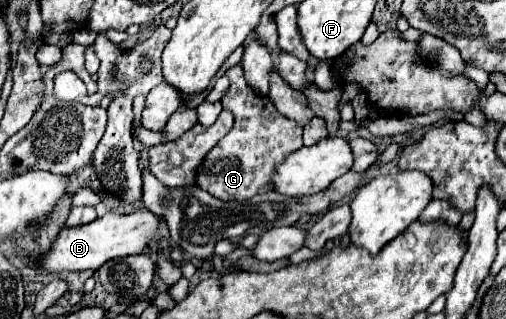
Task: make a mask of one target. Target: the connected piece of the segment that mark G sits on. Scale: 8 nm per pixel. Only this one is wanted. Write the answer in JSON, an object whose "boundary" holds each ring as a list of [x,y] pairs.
{"boundary":[[[240,65],[232,67],[226,77],[232,85],[222,97],[222,105],[234,113],[236,121],[230,133],[206,153],[196,171],[194,183],[222,201],[246,201],[268,185],[276,165],[280,165],[284,157],[302,147],[302,127],[296,121],[280,115],[266,95],[258,95],[252,87],[248,87]]]}

